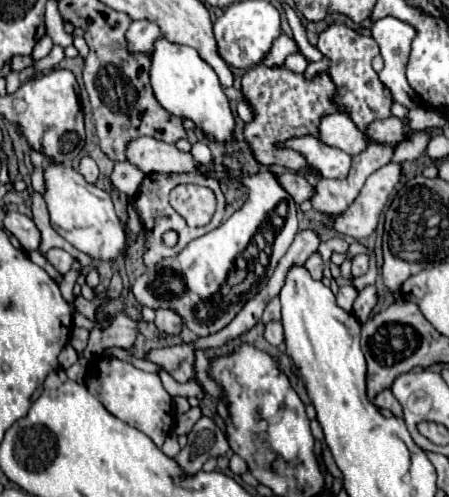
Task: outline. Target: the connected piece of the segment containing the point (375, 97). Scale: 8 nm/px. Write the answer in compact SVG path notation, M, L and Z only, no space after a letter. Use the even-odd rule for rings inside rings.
M330 25L318 35L318 49L332 61L330 77L338 87L336 101L346 109L346 115L358 125L360 131L364 131L370 121L386 119L392 115L392 95L372 69L372 57L378 55L378 45L372 37L360 35L346 25Z

